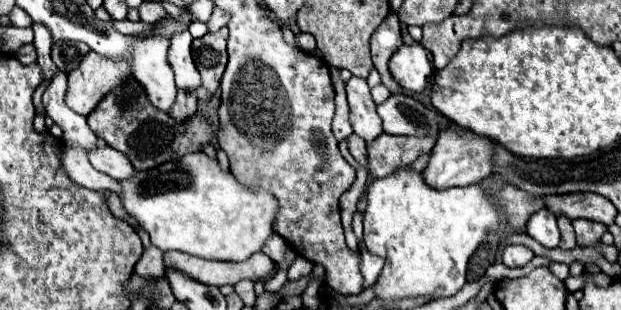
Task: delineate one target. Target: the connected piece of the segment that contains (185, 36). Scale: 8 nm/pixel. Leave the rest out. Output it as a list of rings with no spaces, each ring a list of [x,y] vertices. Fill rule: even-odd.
[[[182,31],[182,33],[174,33],[170,37],[172,45],[168,51],[168,61],[174,69],[176,75],[176,87],[180,89],[196,89],[202,85],[200,81],[200,73],[192,61],[192,35],[190,31]]]

